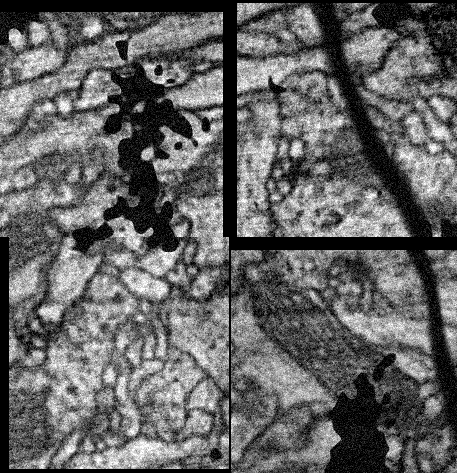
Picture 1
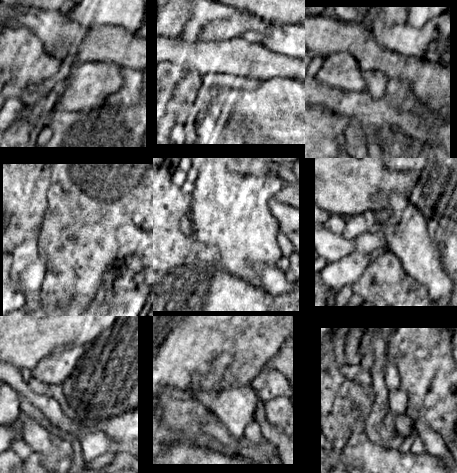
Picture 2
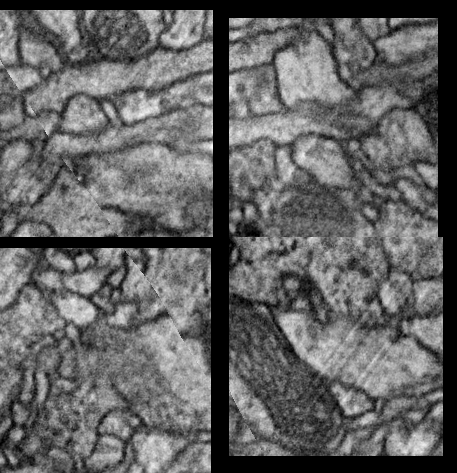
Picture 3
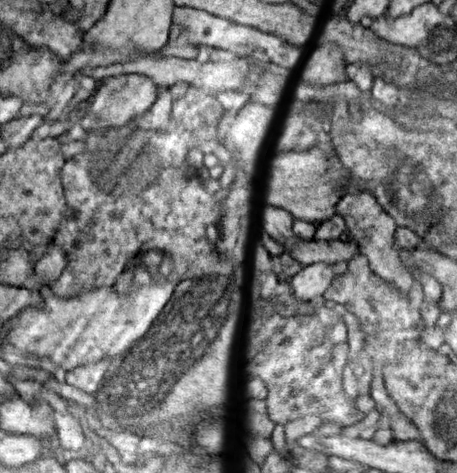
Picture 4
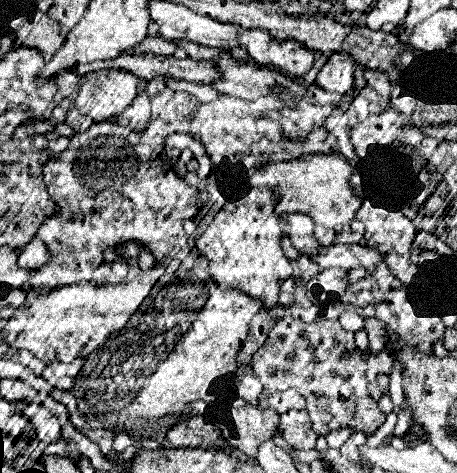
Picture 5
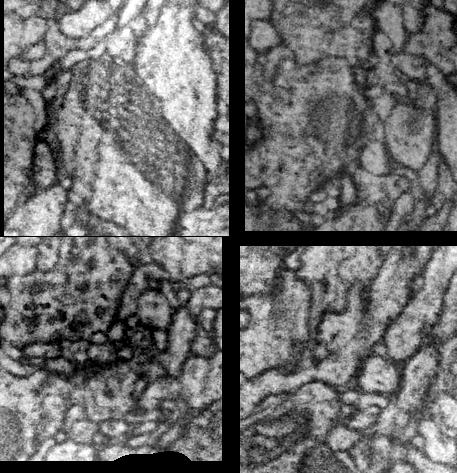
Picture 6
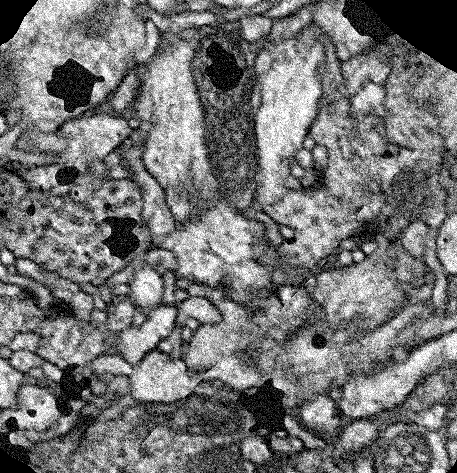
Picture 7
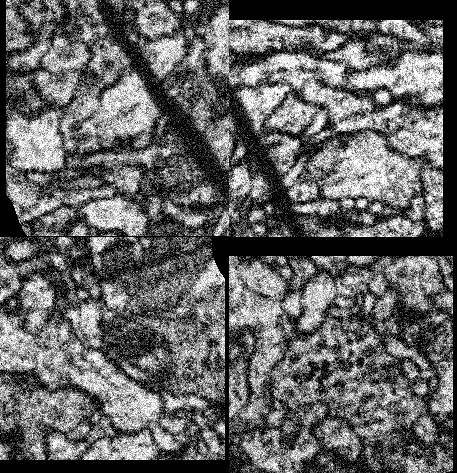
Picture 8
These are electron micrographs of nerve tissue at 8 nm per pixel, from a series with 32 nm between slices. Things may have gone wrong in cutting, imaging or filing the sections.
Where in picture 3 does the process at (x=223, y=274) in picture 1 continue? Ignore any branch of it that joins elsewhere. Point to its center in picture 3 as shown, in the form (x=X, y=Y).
(x=121, y=318)

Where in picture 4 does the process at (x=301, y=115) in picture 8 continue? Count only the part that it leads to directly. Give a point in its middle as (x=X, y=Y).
(x=178, y=46)

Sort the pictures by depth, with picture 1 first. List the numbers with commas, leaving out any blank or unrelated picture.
1, 2, 3, 4, 5, 6, 7, 8

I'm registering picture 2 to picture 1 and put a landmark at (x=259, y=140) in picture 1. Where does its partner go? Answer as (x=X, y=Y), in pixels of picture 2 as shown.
(x=214, y=122)

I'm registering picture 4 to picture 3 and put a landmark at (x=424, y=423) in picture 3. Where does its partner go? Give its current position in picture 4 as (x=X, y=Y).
(x=12, y=393)

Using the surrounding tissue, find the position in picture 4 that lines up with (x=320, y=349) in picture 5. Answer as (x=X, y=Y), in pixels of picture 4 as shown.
(x=296, y=343)

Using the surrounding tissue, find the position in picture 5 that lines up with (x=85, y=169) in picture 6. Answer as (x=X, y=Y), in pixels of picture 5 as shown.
(x=188, y=392)

